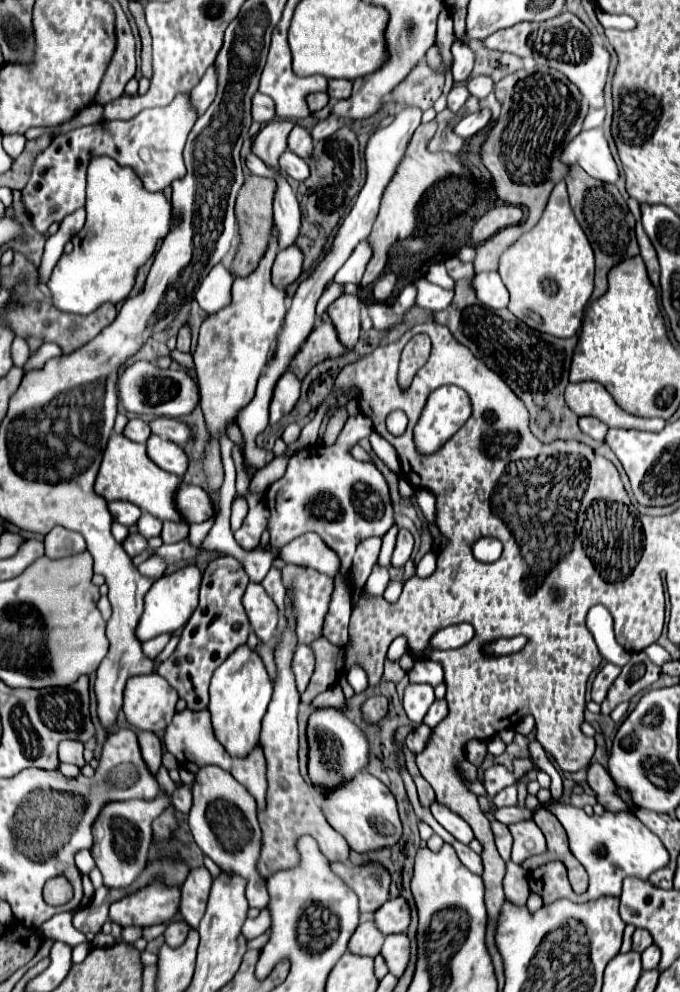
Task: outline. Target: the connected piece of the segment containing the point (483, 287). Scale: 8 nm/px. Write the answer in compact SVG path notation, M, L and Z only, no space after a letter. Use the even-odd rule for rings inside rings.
M479 272L473 280L477 298L489 308L507 308L509 292L499 276L499 272Z

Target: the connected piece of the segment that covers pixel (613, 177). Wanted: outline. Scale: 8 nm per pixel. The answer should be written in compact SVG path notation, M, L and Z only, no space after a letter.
M601 128L583 130L573 142L569 142L561 154L565 164L581 164L581 168L603 182L617 182L619 168L609 152L609 144Z

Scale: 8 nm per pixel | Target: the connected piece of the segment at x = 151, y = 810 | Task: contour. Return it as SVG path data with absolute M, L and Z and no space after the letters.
M159 794L155 800L123 800L123 802L109 802L101 808L95 824L93 824L93 848L91 856L97 868L103 874L103 882L107 888L121 888L129 886L139 872L145 868L147 852L151 844L151 824L153 820L165 812L171 804L171 796Z

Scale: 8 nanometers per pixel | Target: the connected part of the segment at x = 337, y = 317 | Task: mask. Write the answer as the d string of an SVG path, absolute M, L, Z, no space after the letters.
M343 294L329 308L329 318L337 328L339 340L347 350L355 350L361 336L361 300L355 294Z

